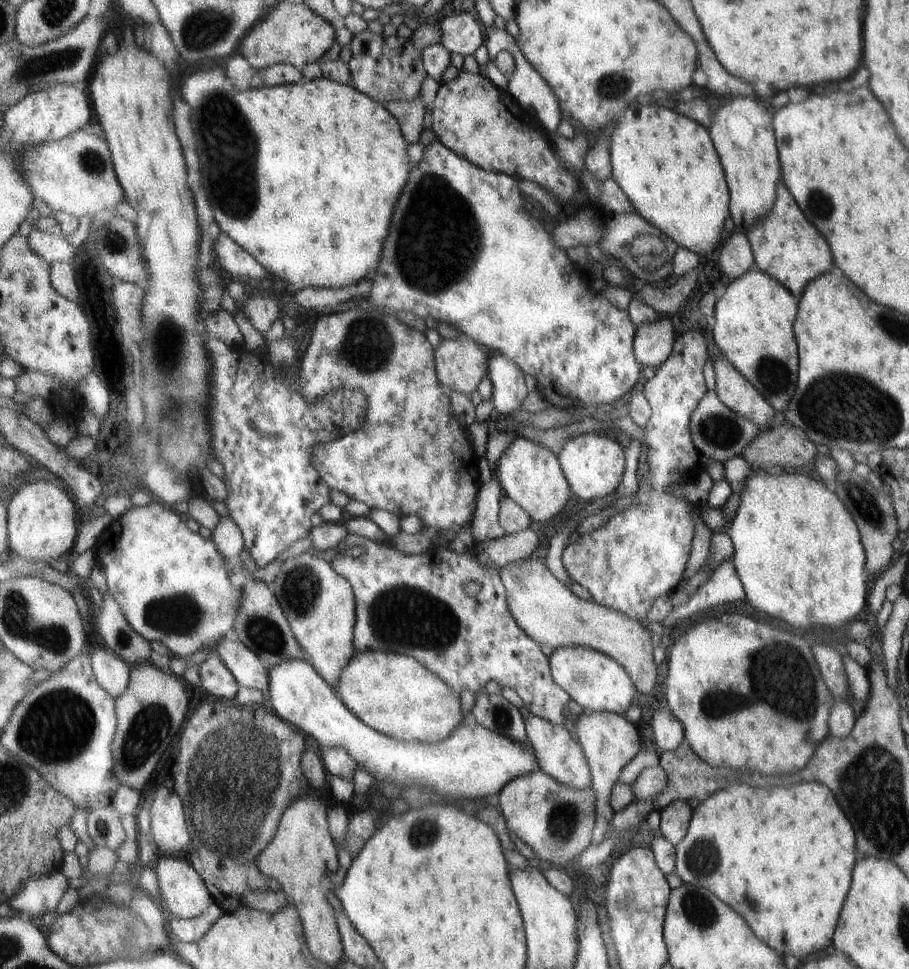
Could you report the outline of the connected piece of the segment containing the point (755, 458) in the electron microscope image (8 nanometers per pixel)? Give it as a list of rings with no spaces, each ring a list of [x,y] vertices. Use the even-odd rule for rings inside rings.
[[[783,423],[779,427],[760,429],[758,436],[748,443],[741,454],[756,469],[764,469],[768,466],[778,466],[780,464],[787,471],[788,469],[804,471],[806,464],[815,462],[816,455],[815,444],[805,435],[804,431],[790,423]]]

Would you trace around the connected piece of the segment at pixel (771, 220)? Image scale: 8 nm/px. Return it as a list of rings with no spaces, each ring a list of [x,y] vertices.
[[[780,181],[776,189],[772,210],[752,228],[746,230],[751,248],[754,250],[755,268],[765,272],[784,285],[797,299],[802,296],[805,286],[816,277],[832,272],[834,260],[828,242],[812,223],[804,218],[794,197]]]

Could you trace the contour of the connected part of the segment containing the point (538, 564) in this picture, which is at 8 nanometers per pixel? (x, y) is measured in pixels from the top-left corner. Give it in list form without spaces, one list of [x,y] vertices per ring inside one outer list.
[[[540,560],[518,561],[504,569],[502,575],[513,615],[540,644],[549,644],[554,649],[567,646],[595,648],[623,664],[631,673],[639,692],[652,694],[656,690],[660,680],[655,660],[656,648],[652,644],[652,629],[647,629],[645,623],[595,600],[576,596]]]

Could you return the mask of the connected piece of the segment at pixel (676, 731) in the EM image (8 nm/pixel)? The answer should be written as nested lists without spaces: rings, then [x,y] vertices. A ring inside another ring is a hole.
[[[656,710],[651,722],[656,744],[663,751],[677,751],[688,742],[685,724],[673,713],[666,710]]]

